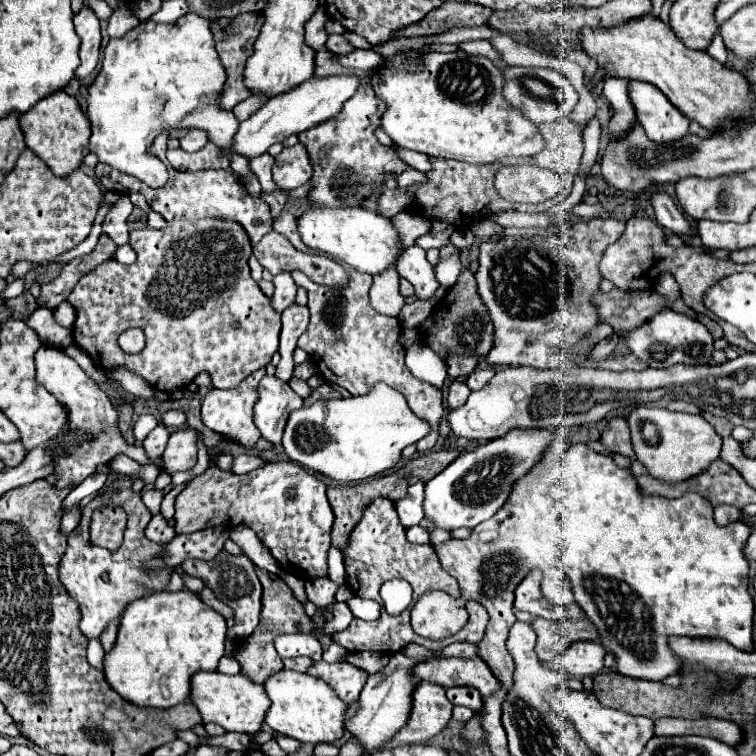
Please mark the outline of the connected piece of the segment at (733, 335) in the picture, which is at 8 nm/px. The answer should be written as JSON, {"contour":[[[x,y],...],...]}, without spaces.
{"contour":[[[714,317],[718,323],[720,323],[720,327],[724,329],[724,339],[730,343],[730,345],[736,345],[736,347],[740,347],[740,349],[744,349],[744,351],[754,351],[754,345],[742,335],[742,333],[738,333],[732,325],[728,325],[726,321],[722,321],[722,319],[718,319],[718,317]]]}

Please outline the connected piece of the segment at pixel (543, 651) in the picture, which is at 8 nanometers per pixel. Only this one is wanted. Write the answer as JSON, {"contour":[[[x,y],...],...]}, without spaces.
{"contour":[[[536,619],[534,621],[534,631],[538,635],[536,641],[536,655],[540,661],[548,663],[556,655],[560,655],[570,643],[580,641],[580,639],[596,639],[596,627],[588,621],[548,621],[548,619]]]}

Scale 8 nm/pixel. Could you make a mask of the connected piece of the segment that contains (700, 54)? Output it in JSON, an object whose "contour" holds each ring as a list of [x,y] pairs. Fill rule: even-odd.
{"contour":[[[654,15],[636,17],[614,27],[594,29],[584,27],[578,33],[582,49],[598,61],[598,67],[610,77],[638,79],[656,85],[674,107],[678,107],[686,117],[698,121],[706,129],[718,129],[720,119],[748,119],[750,103],[754,95],[748,89],[748,81],[742,73],[732,71],[708,57],[706,51],[694,51],[682,45],[682,41],[672,33],[672,29]]]}

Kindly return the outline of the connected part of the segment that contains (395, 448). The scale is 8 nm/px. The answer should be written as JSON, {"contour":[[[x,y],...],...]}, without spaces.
{"contour":[[[378,383],[372,391],[360,397],[348,397],[348,399],[328,399],[328,401],[316,401],[310,407],[300,407],[290,413],[288,423],[284,427],[284,453],[300,463],[306,469],[318,471],[322,475],[328,475],[334,481],[340,483],[352,483],[352,481],[362,481],[370,479],[376,475],[386,473],[400,461],[400,453],[406,445],[416,443],[428,433],[428,423],[418,419],[406,399],[386,383]]]}

